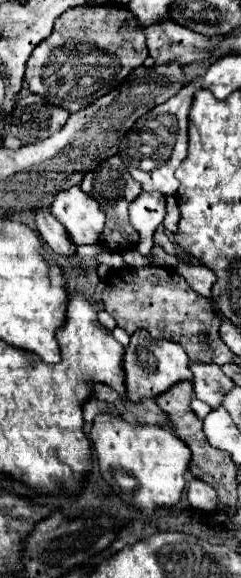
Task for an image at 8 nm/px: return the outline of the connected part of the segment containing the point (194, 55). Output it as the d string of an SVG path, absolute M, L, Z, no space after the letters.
M161 22L161 26L151 26L145 30L149 56L157 62L181 62L191 64L209 58L207 40L175 22Z

